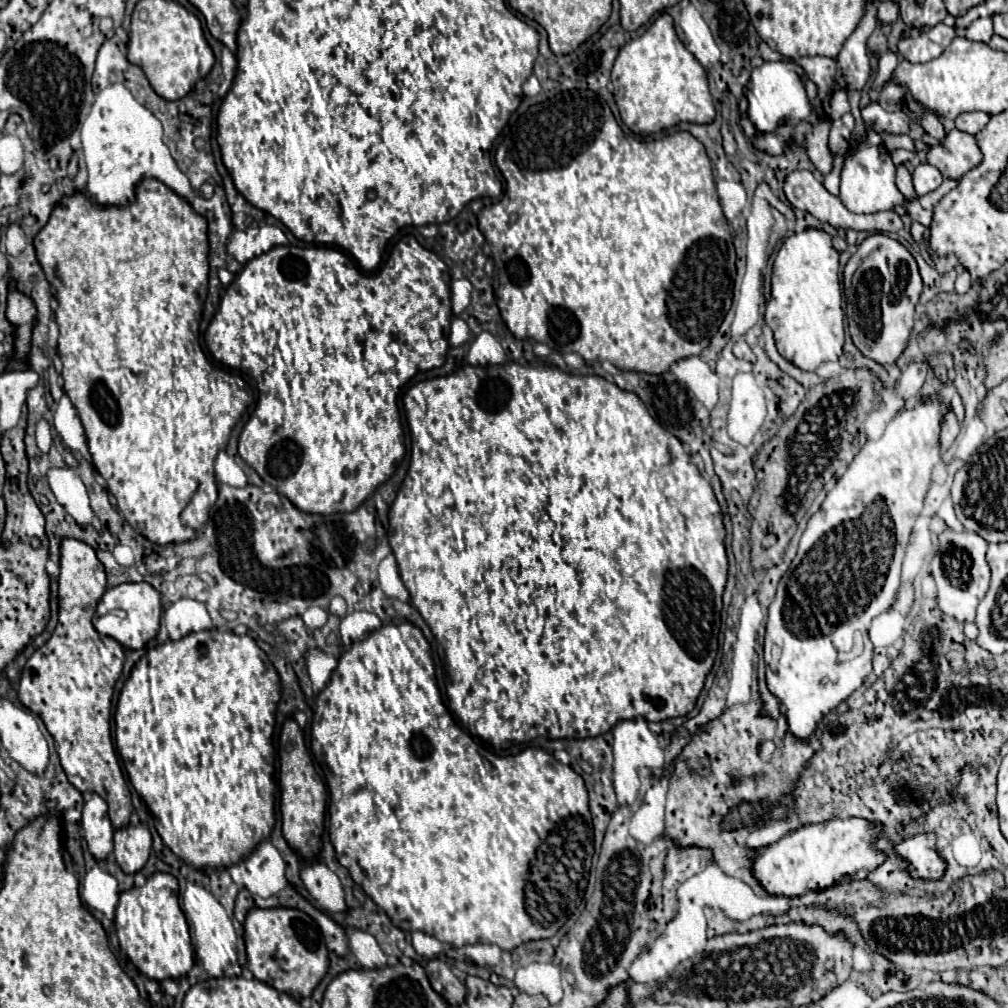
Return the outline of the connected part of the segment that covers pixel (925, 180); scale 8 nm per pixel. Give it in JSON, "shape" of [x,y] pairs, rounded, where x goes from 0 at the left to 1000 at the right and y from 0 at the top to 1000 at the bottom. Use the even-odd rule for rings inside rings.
{"shape":[[[913,162],[905,172],[905,182],[907,182],[909,193],[919,193],[919,191],[933,186],[935,174],[933,174],[933,170],[929,166],[925,166],[921,162]]]}

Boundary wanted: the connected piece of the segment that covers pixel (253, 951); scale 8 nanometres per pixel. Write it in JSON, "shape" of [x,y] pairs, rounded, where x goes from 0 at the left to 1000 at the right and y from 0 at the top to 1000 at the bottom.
{"shape":[[[248,902],[242,912],[242,936],[246,961],[252,965],[252,969],[276,983],[288,985],[292,991],[308,989],[312,979],[325,963],[325,941],[319,924],[313,914],[298,902]]]}

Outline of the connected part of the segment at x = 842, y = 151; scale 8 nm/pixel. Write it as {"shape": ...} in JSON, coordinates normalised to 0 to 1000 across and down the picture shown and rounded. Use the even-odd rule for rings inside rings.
{"shape":[[[843,110],[837,112],[833,118],[825,120],[823,140],[821,140],[825,154],[839,154],[845,138],[845,128],[847,128],[847,116]]]}

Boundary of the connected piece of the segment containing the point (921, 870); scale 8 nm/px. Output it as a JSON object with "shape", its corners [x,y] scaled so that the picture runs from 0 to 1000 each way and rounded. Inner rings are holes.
{"shape":[[[909,826],[887,838],[887,848],[899,854],[899,866],[905,872],[931,874],[938,866],[938,854],[931,846],[929,826]]]}

